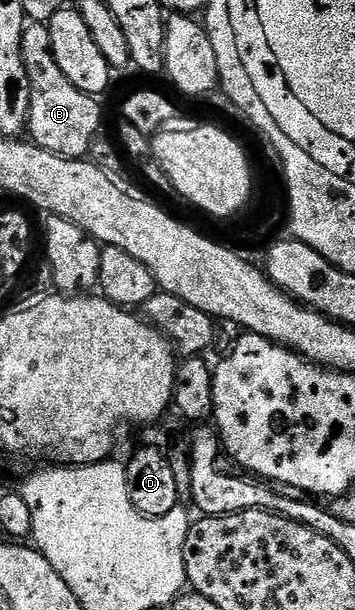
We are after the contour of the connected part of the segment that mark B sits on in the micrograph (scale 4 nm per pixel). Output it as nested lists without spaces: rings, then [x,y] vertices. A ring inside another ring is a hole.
[[[27,22],[20,37],[20,53],[30,82],[29,138],[37,147],[53,155],[65,159],[86,159],[102,127],[99,100],[93,95],[85,95],[72,85],[72,81],[68,81],[68,77],[64,77],[52,54],[52,33],[47,24]]]

